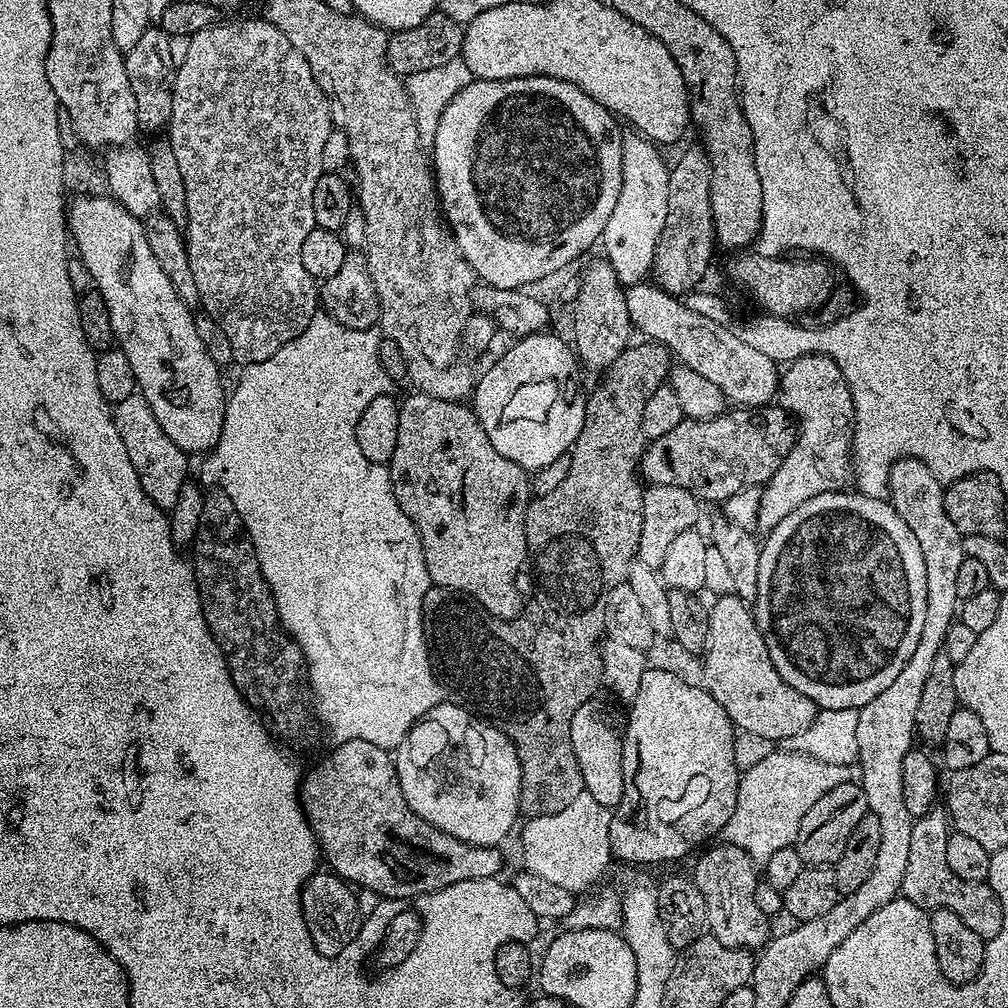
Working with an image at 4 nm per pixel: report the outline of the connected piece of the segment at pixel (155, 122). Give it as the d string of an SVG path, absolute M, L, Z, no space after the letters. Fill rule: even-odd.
M150 26L134 46L124 52L126 78L130 78L130 90L136 103L136 122L141 129L156 132L167 129L174 106L174 78L178 67L177 57L172 57L172 44L168 33L159 26Z

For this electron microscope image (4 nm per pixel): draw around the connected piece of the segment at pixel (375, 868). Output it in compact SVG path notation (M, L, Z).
M344 744L344 748L335 754L332 760L328 760L328 764L324 764L324 768L312 771L304 792L308 825L316 835L323 859L332 863L329 864L331 871L341 880L346 880L353 886L374 890L380 897L392 901L408 900L411 896L419 898L454 882L501 875L500 867L504 864L504 856L499 847L487 848L462 842L430 826L430 822L410 810L400 789L396 761L389 752L372 748L372 744Z

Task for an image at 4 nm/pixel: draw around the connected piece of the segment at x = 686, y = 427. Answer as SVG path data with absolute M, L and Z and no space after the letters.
M778 404L764 405L762 408L738 406L720 413L714 419L685 418L669 433L647 443L638 470L651 485L681 486L699 501L726 502L746 488L758 488L766 484L793 448L797 431L792 414Z

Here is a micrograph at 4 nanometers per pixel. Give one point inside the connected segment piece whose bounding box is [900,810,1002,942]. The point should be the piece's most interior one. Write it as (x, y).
(929, 883)

